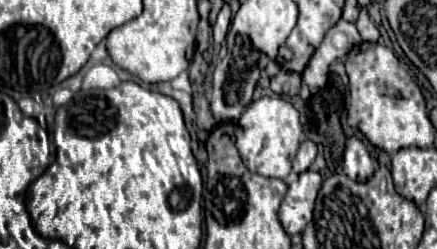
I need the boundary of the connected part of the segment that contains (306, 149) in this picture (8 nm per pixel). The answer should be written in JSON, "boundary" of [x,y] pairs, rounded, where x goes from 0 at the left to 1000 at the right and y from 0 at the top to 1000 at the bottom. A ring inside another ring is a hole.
{"boundary":[[[696,558],[696,566],[686,574],[686,598],[682,598],[677,631],[673,631],[673,687],[677,687],[677,695],[700,687],[700,679],[714,663],[719,631],[723,631],[723,574],[709,566],[709,558]]]}

